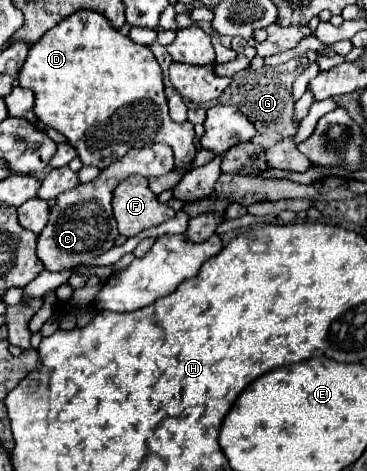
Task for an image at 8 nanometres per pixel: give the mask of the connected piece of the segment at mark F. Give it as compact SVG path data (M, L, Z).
M136 174L116 186L112 210L118 222L118 232L128 238L166 222L176 214L170 206L160 204L156 194L148 188L148 180Z

